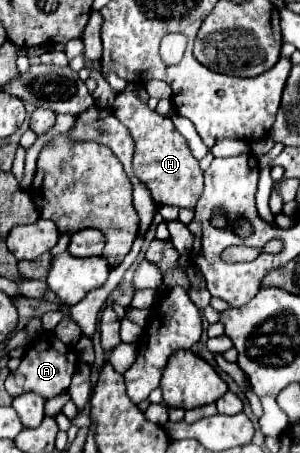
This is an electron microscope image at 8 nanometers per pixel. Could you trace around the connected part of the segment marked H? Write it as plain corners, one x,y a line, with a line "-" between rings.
125,88
125,92
117,96
113,114
129,128
135,140
133,172
151,190
155,204
193,210
203,192
203,172
199,168
199,160
191,154
187,140
175,130
171,118
149,110
147,104
135,96
135,88

